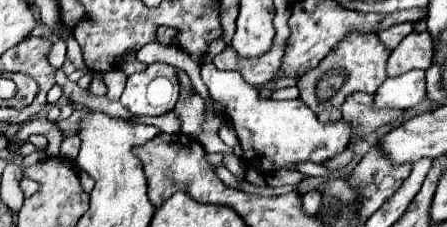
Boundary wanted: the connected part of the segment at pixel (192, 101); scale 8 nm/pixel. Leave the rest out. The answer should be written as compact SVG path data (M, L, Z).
M181 92L181 102L177 104L175 114L181 120L181 132L197 138L203 132L203 122L207 118L207 110L203 104L203 98L199 94L187 96L187 92Z

